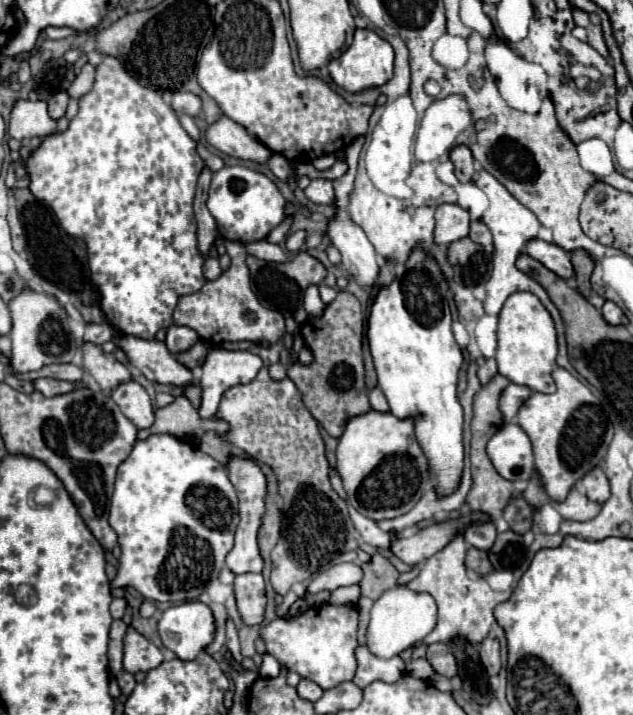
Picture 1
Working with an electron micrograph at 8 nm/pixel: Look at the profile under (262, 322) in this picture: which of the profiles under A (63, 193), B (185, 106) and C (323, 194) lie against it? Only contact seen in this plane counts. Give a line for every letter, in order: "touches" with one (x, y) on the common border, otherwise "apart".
A: touches (182, 296)
B: apart
C: apart

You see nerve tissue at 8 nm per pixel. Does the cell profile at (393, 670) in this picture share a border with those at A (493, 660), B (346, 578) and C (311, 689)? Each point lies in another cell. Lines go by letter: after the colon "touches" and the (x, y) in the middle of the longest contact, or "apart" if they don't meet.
A: apart
B: apart
C: apart

